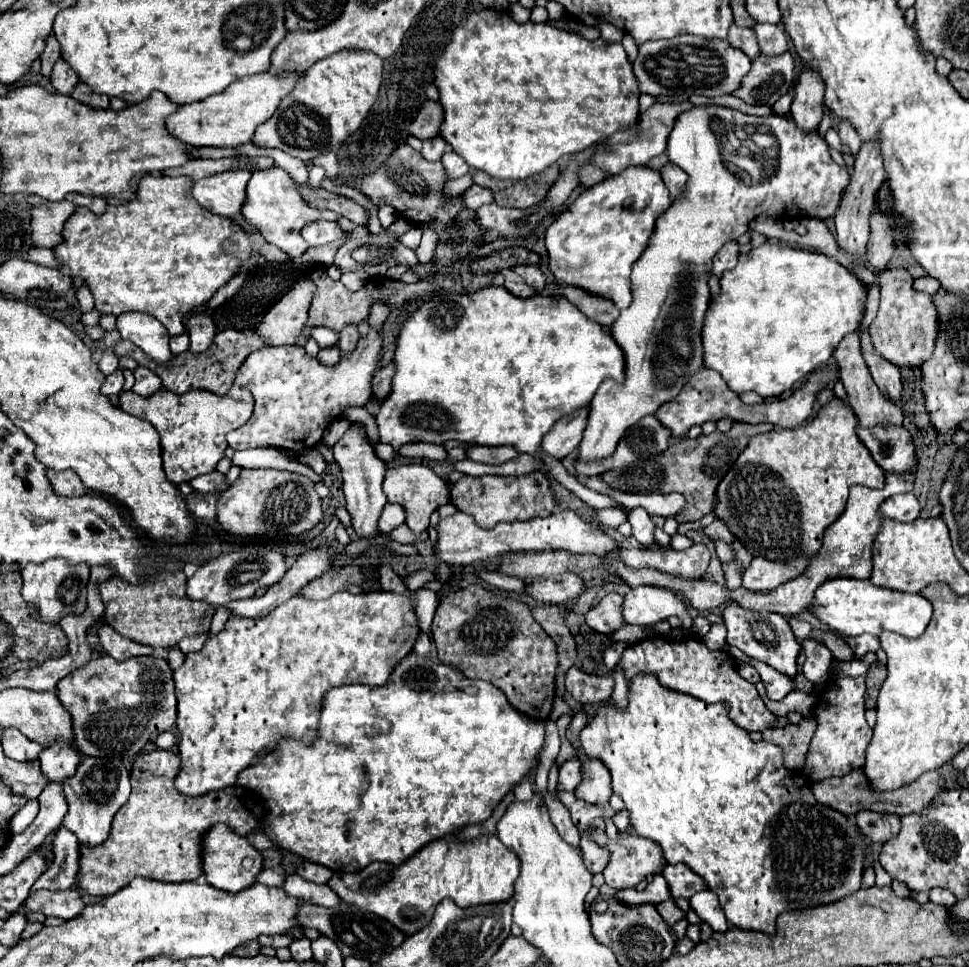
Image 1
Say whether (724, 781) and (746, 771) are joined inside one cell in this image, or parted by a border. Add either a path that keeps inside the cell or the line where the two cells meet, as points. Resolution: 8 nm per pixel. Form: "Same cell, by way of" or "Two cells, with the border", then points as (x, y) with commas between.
Same cell, by way of (734, 769)

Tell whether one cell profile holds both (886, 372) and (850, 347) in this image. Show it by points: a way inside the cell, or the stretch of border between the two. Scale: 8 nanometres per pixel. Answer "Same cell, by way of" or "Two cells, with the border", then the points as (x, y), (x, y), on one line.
Two cells, with the border (856, 331), (860, 333), (861, 352), (874, 383), (879, 385), (879, 388), (882, 390), (882, 393), (886, 394), (886, 397), (900, 405)

